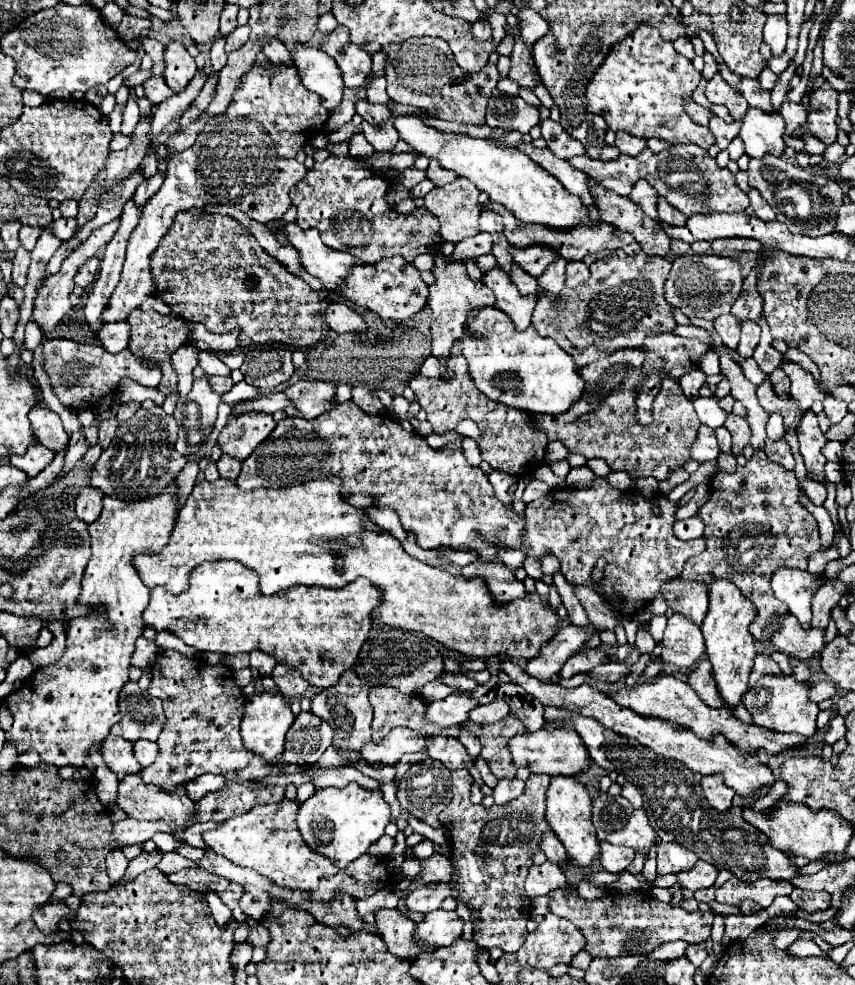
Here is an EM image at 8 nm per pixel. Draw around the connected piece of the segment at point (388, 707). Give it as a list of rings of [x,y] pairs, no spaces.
[[[375,686],[368,695],[373,708],[373,722],[371,724],[374,743],[380,742],[395,726],[407,726],[421,736],[459,736],[459,726],[439,728],[435,724],[425,722],[425,700],[421,696],[407,696],[401,694],[393,686]]]

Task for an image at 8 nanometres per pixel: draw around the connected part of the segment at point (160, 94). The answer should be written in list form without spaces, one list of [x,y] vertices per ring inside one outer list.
[[[151,76],[151,78],[143,84],[143,88],[145,88],[147,98],[149,98],[151,102],[155,102],[155,104],[159,104],[159,102],[163,102],[163,100],[167,100],[167,98],[173,96],[171,88],[165,84],[165,80],[163,80],[161,76]]]

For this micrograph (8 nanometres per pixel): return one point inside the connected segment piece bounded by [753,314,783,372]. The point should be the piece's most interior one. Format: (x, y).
(768, 358)

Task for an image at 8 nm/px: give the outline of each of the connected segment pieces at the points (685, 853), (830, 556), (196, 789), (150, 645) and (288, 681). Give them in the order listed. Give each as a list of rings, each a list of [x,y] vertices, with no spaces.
[[[661,842],[657,846],[657,874],[675,874],[697,864],[697,854],[677,842]]]
[[[830,547],[829,550],[819,550],[819,552],[815,552],[815,554],[809,556],[809,566],[807,566],[807,570],[809,570],[811,574],[821,576],[823,570],[825,570],[825,564],[827,564],[829,560],[835,560],[835,558],[839,558],[839,552],[835,550],[835,547]]]
[[[205,774],[205,776],[199,776],[195,780],[191,780],[185,788],[187,788],[187,796],[191,800],[201,800],[201,796],[209,794],[209,792],[215,792],[215,790],[221,790],[227,786],[227,780],[223,776],[213,776],[213,774]]]
[[[139,638],[137,640],[137,648],[135,648],[133,656],[131,656],[131,664],[139,666],[141,670],[149,670],[151,664],[155,662],[155,658],[157,658],[157,646],[155,646],[155,642]]]
[[[277,664],[273,670],[273,680],[279,686],[279,692],[287,698],[301,698],[309,690],[309,682],[301,678],[301,674],[285,664]]]

